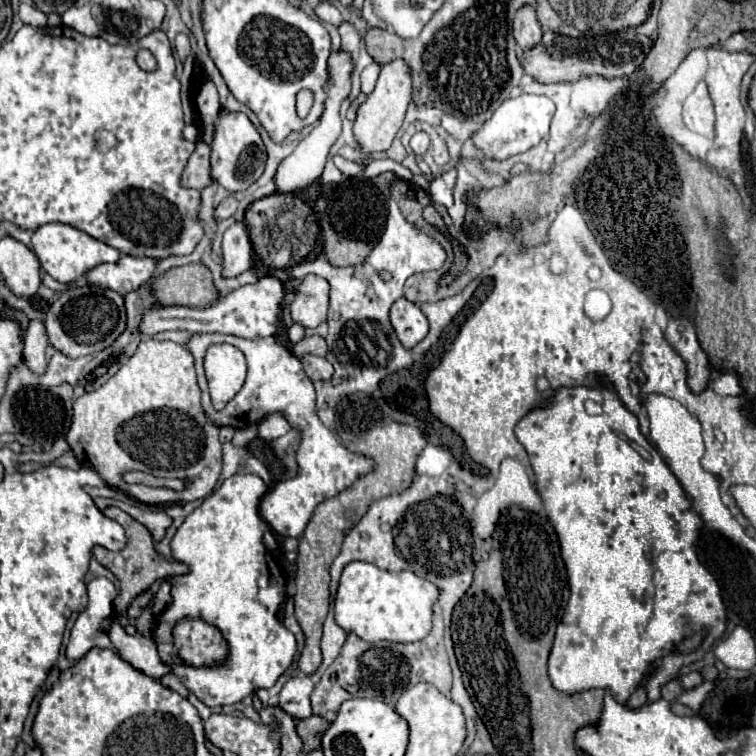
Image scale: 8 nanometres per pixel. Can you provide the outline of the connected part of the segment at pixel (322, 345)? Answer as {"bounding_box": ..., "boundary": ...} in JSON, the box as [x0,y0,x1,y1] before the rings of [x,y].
{"bounding_box":[292,334,328,358],"boundary":[[[312,334],[312,336],[304,336],[300,342],[296,342],[296,344],[292,346],[292,352],[294,352],[294,356],[298,356],[298,358],[302,358],[304,354],[326,356],[328,346],[326,346],[326,342],[324,342],[322,336]]]}

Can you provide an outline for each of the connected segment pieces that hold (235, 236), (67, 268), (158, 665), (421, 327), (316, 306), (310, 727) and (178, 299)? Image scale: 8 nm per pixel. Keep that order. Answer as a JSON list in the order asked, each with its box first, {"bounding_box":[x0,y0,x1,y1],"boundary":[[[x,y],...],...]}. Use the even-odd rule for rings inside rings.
[{"bounding_box":[222,222,252,276],"boundary":[[[236,222],[224,232],[222,256],[224,256],[224,276],[236,276],[250,268],[252,242],[248,238],[248,228],[244,226],[244,222]]]},{"bounding_box":[32,222,120,284],"boundary":[[[52,222],[52,224],[44,224],[40,228],[34,230],[32,236],[32,250],[36,252],[42,268],[58,282],[62,284],[70,284],[78,278],[82,278],[84,274],[88,274],[94,266],[104,264],[104,262],[118,262],[120,252],[92,236],[88,236],[86,232],[68,226],[68,224],[60,224],[60,222]]]},{"bounding_box":[110,620,170,678],"boundary":[[[114,620],[114,624],[112,624],[110,640],[112,640],[112,646],[118,652],[118,656],[122,660],[126,660],[130,666],[134,666],[136,670],[140,670],[152,678],[160,678],[170,672],[170,668],[160,662],[154,642],[150,638],[142,638],[138,634],[136,636],[126,634],[126,630],[118,624],[118,620]]]},{"bounding_box":[390,298,428,350],"boundary":[[[400,298],[392,304],[390,322],[406,350],[412,350],[428,334],[426,316],[422,314],[422,310],[416,304],[408,302],[406,298]]]},{"bounding_box":[290,274,330,328],"boundary":[[[314,274],[306,276],[296,290],[296,298],[290,304],[290,314],[294,322],[300,322],[304,328],[316,328],[326,322],[328,294],[330,286],[324,278]]]},{"bounding_box":[296,716,330,754],"boundary":[[[310,716],[310,718],[296,720],[296,732],[300,734],[300,740],[304,744],[304,748],[302,748],[304,754],[308,754],[320,746],[320,738],[328,726],[330,724],[322,716]]]},{"bounding_box":[152,264,218,308],"boundary":[[[186,264],[170,268],[152,280],[158,304],[182,304],[192,308],[208,308],[218,300],[212,272],[204,264]]]}]

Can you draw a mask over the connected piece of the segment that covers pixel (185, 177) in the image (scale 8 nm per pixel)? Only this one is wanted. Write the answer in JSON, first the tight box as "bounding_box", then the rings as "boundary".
{"bounding_box":[180,142,210,188],"boundary":[[[196,142],[196,150],[188,160],[188,166],[180,178],[184,188],[206,188],[210,184],[210,148],[204,142]]]}

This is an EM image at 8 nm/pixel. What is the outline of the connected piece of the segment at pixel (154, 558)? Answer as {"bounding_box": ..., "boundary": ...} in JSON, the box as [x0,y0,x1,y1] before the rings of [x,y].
{"bounding_box":[94,508,188,614],"boundary":[[[104,508],[102,510],[104,516],[116,520],[124,530],[126,530],[126,538],[128,538],[128,544],[124,550],[120,552],[110,552],[110,550],[104,550],[100,546],[96,546],[94,550],[94,558],[106,566],[120,582],[120,594],[118,598],[114,600],[114,610],[116,614],[124,614],[124,610],[130,606],[130,602],[140,594],[144,592],[146,588],[150,588],[156,580],[162,580],[162,578],[172,578],[172,576],[178,576],[178,574],[186,574],[188,572],[188,566],[180,564],[180,562],[168,562],[164,556],[160,556],[156,550],[154,550],[154,542],[152,542],[152,536],[150,532],[146,530],[146,526],[142,526],[140,522],[136,522],[132,516],[128,516],[126,512],[122,512],[120,508]]]}

